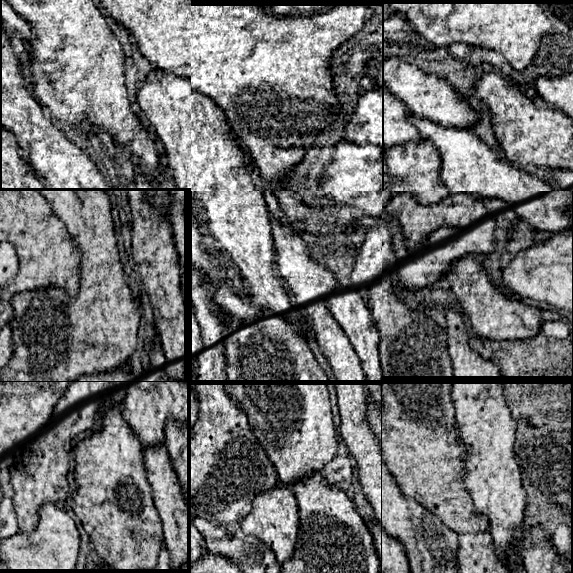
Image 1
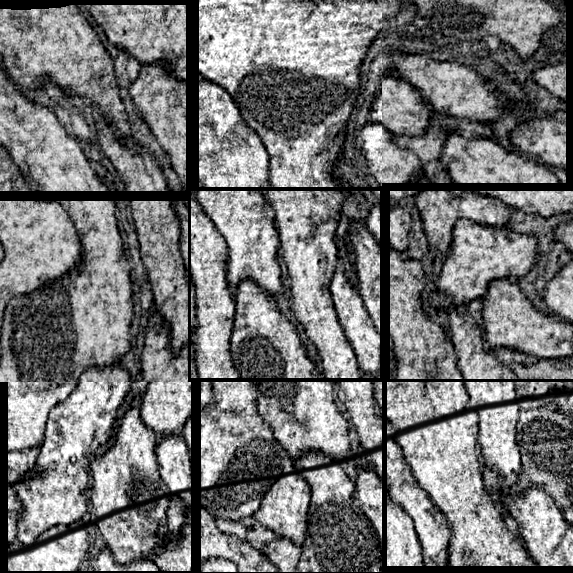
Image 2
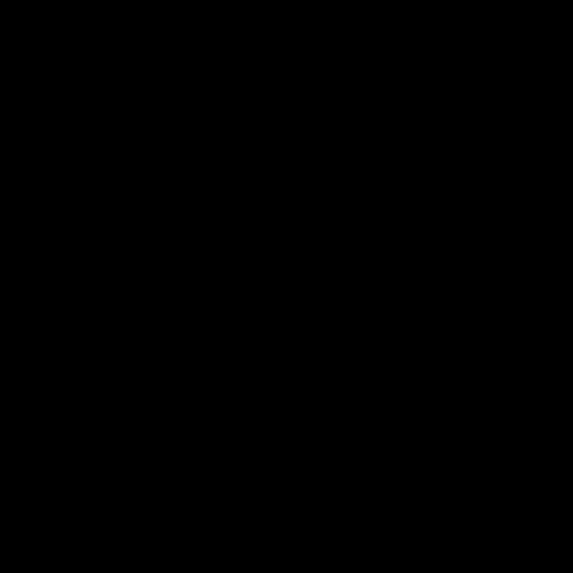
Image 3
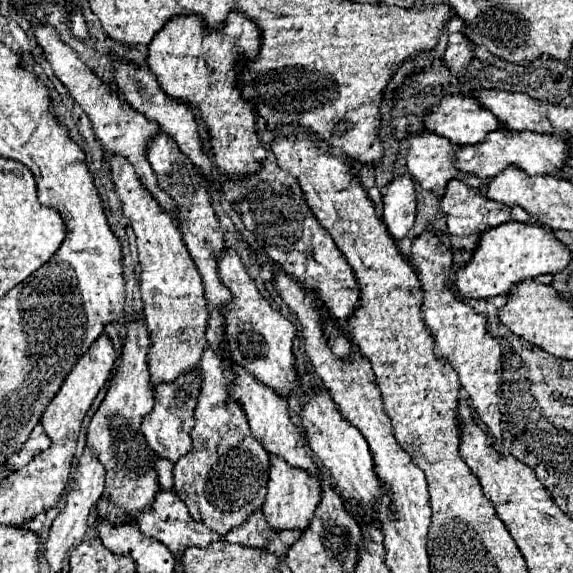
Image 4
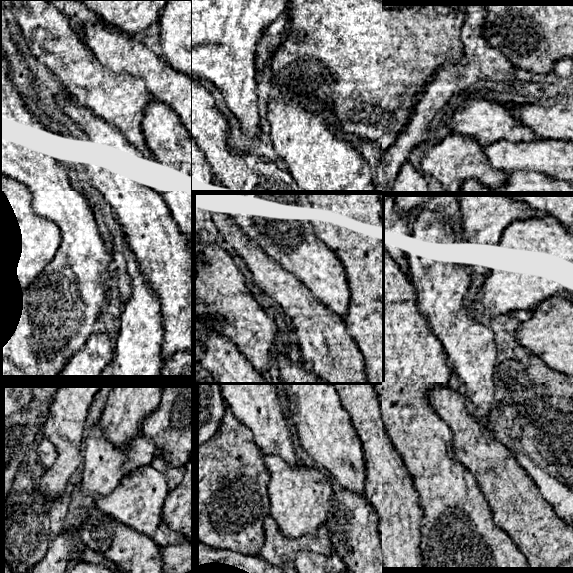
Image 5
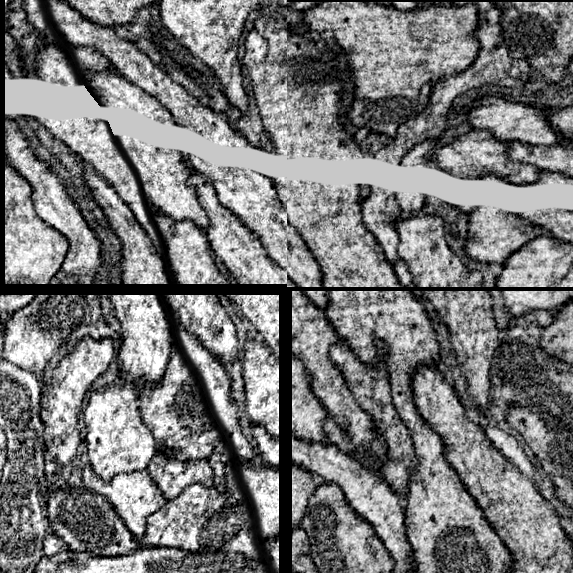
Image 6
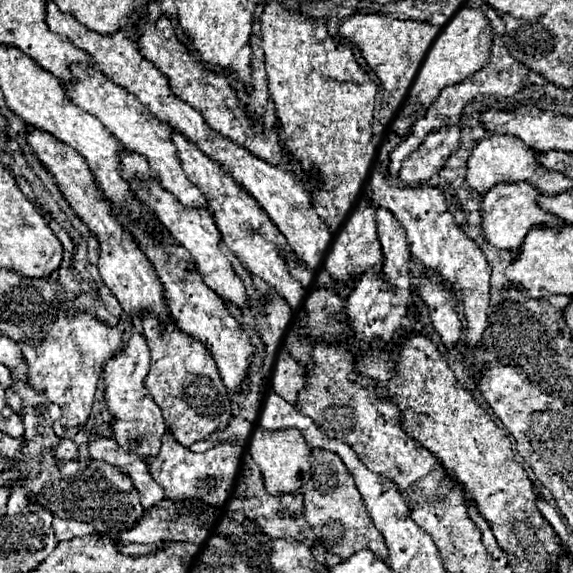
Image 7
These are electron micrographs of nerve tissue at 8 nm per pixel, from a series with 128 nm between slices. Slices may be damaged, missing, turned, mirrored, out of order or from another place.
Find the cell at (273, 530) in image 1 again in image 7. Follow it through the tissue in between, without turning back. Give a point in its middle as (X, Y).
(284, 459)

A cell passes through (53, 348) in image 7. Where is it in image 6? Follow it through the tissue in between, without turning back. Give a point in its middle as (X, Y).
(65, 393)

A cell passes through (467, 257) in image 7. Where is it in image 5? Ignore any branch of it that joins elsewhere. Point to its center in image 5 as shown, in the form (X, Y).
(441, 285)

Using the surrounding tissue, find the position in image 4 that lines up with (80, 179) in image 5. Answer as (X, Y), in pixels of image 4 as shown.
(81, 169)

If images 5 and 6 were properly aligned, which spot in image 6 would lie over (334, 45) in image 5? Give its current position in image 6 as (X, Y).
(328, 52)

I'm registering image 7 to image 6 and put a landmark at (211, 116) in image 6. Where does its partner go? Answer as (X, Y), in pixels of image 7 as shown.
(221, 128)

